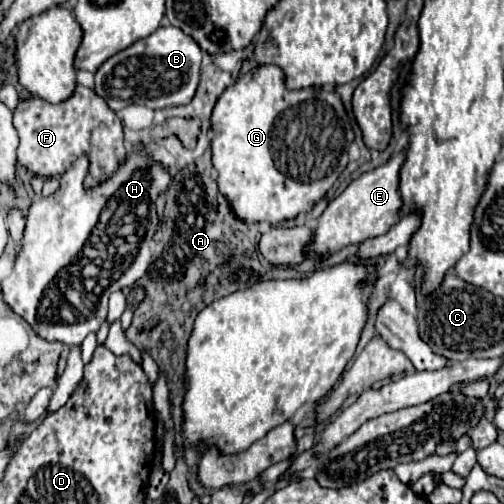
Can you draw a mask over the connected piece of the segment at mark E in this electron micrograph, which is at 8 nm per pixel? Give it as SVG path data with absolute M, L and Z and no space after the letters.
M406 150L392 156L386 164L364 172L360 178L352 180L348 188L336 196L324 214L320 216L320 224L314 230L314 240L306 246L316 254L332 254L348 244L360 244L368 238L380 236L388 232L402 218L402 196L400 196L400 168L406 160Z

